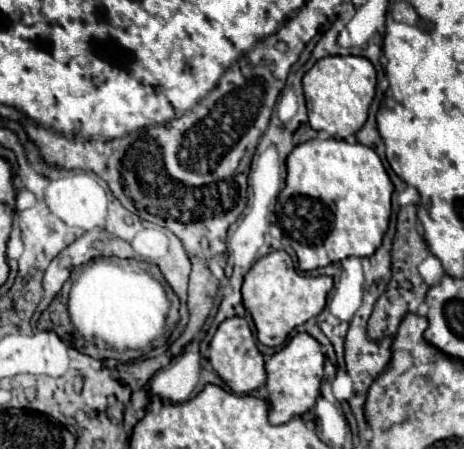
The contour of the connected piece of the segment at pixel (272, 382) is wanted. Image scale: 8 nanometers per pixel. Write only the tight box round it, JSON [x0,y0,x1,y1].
[267,333,323,425]

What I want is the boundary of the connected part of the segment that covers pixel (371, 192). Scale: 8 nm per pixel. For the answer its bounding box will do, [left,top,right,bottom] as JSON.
[277,139,393,271]

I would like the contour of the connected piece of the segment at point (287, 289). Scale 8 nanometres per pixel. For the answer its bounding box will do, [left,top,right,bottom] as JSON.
[241,251,331,347]

